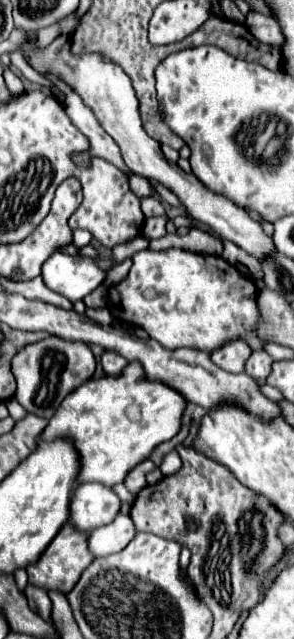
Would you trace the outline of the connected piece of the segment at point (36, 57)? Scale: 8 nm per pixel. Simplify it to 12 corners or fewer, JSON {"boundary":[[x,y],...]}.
{"boundary":[[67,37],[19,49],[83,99],[131,173],[173,191],[187,213],[255,259],[261,225],[169,163],[141,125],[123,69],[69,53]]}

